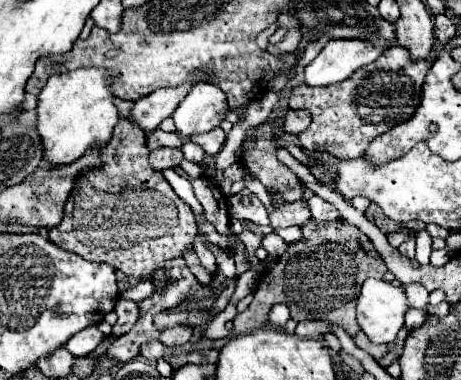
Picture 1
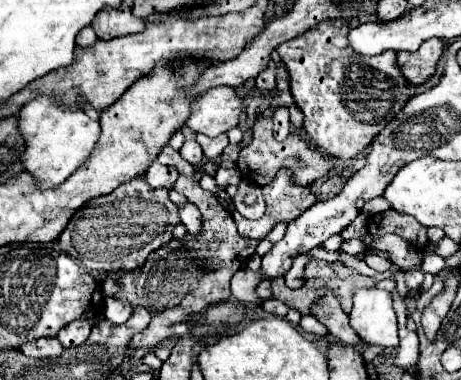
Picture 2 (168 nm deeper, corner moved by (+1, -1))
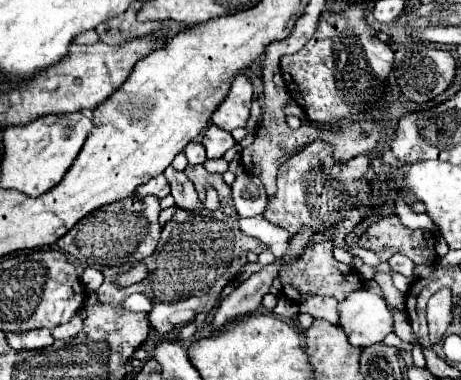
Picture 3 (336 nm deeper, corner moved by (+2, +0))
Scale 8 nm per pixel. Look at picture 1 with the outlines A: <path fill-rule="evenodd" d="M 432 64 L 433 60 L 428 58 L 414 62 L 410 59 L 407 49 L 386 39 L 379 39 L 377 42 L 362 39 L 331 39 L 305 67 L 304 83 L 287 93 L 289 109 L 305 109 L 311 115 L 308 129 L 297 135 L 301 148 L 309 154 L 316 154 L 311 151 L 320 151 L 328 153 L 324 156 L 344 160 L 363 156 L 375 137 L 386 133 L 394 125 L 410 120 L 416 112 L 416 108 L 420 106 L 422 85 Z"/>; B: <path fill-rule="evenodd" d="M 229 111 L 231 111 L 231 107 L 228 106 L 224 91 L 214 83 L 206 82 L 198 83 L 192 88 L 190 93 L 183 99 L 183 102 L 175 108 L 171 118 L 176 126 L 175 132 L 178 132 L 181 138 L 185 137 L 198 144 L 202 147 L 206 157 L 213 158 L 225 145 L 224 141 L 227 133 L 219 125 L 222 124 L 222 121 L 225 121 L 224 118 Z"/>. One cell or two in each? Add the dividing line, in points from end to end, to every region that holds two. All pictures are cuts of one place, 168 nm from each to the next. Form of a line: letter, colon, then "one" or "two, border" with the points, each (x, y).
A: two, border (394, 43), (373, 61), (359, 67), (340, 82), (324, 86), (304, 83)
B: two, border (218, 127), (216, 126), (207, 132), (190, 135), (187, 138)

